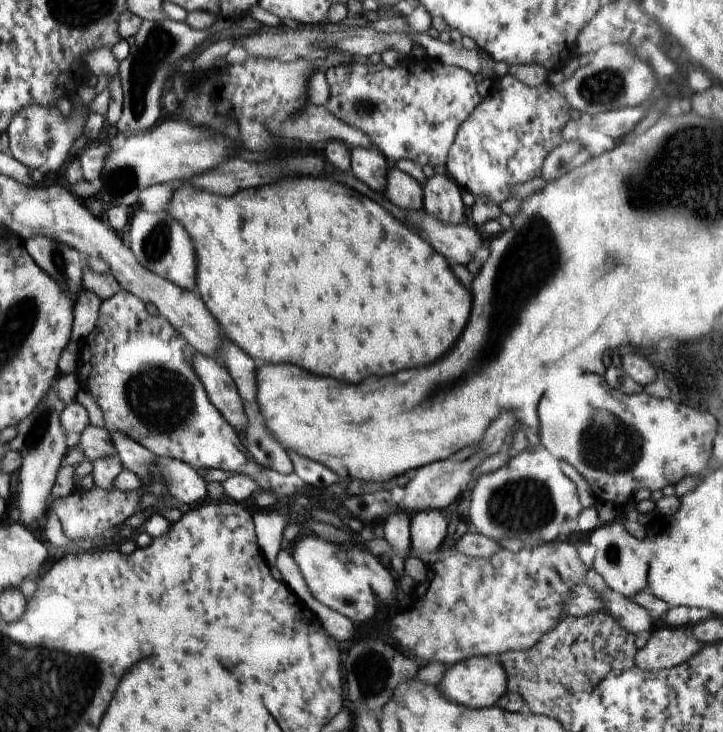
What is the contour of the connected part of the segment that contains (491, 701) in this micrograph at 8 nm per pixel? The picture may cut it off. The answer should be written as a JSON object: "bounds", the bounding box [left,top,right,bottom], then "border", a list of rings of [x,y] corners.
{"bounds":[442,658,507,708],"border":[[[495,658],[465,659],[446,668],[442,692],[462,706],[490,708],[507,693],[506,672]]]}

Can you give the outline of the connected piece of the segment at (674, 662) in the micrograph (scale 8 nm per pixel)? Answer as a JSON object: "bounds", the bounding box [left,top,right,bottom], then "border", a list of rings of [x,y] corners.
{"bounds":[636,627,704,670],"border":[[[669,627],[652,630],[644,646],[637,650],[636,666],[642,670],[661,670],[679,666],[698,654],[704,646],[696,636],[687,636],[684,628]]]}

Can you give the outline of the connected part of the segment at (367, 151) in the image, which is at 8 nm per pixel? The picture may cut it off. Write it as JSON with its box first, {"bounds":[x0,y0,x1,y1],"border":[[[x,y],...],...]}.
{"bounds":[349,147,386,192],"border":[[[349,147],[352,172],[358,180],[362,180],[370,190],[384,192],[386,188],[386,162],[380,152],[374,148]]]}

